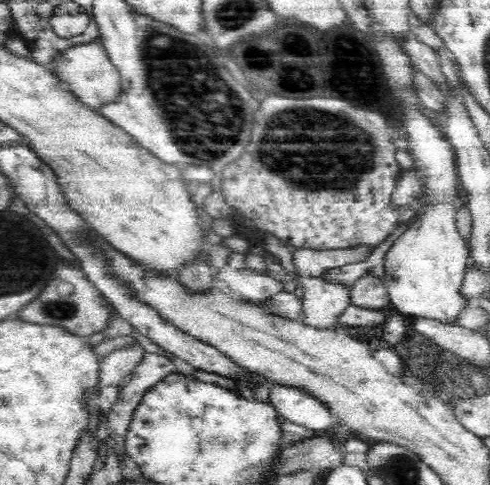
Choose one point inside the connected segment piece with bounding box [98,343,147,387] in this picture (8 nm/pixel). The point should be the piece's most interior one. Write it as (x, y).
(116, 366)

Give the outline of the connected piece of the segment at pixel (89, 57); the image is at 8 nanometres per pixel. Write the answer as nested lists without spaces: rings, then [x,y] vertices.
[[[82,44],[66,48],[50,56],[50,67],[85,105],[94,110],[102,110],[106,105],[117,103],[122,93],[122,78],[116,67],[110,62],[101,44]]]

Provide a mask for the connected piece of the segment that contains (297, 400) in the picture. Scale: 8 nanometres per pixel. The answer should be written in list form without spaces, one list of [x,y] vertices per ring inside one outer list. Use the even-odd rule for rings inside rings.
[[[271,385],[268,387],[269,402],[279,416],[287,418],[314,431],[332,428],[338,425],[332,413],[324,405],[300,392],[286,386]]]

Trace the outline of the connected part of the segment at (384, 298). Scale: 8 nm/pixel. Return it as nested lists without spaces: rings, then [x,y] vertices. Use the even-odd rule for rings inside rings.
[[[364,274],[348,290],[350,305],[366,310],[381,310],[391,303],[380,277]]]

